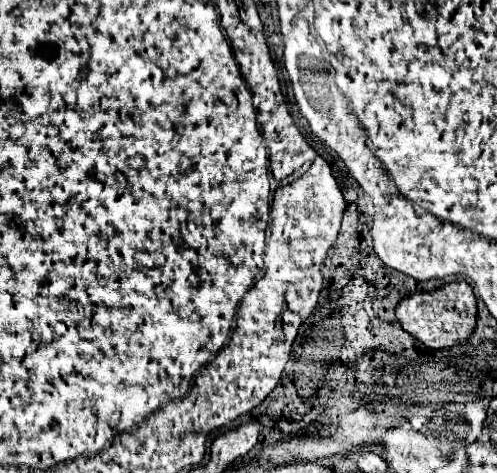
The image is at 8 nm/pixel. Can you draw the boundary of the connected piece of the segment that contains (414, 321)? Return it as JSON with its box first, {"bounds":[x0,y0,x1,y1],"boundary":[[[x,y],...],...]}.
{"bounds":[394,281,476,349],"boundary":[[[452,281],[436,291],[416,291],[414,295],[400,299],[394,311],[402,329],[430,349],[442,349],[466,341],[476,325],[476,297],[466,281]]]}

